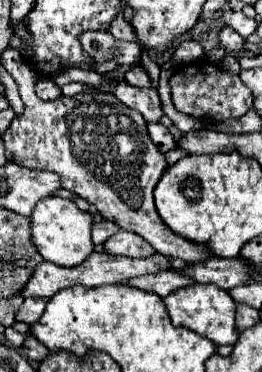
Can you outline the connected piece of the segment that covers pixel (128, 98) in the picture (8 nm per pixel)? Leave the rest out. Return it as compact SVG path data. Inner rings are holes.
M122 80L114 92L120 96L120 102L136 108L146 118L146 122L160 122L164 116L162 100L154 88L132 88Z

